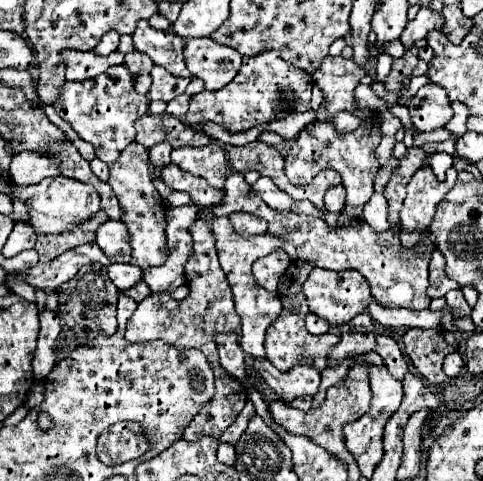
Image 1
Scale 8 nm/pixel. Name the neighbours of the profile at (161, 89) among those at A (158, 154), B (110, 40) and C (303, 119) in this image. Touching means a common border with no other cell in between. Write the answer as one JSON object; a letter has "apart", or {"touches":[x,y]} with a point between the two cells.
{"A":"apart","B":"apart","C":"apart"}

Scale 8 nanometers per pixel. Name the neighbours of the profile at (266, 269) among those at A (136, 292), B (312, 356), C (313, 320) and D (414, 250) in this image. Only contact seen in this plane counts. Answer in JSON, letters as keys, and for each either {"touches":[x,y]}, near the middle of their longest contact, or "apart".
{"A":"apart","B":{"touches":[280,274]},"C":"apart","D":{"touches":[286,253]}}

